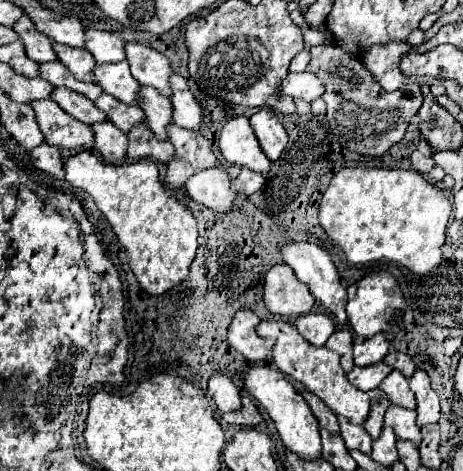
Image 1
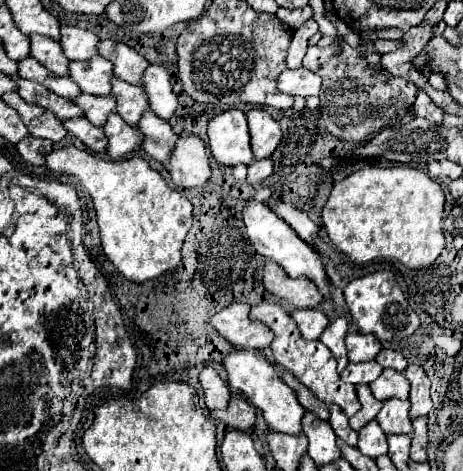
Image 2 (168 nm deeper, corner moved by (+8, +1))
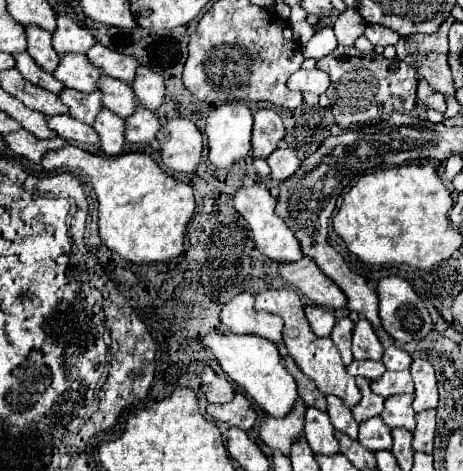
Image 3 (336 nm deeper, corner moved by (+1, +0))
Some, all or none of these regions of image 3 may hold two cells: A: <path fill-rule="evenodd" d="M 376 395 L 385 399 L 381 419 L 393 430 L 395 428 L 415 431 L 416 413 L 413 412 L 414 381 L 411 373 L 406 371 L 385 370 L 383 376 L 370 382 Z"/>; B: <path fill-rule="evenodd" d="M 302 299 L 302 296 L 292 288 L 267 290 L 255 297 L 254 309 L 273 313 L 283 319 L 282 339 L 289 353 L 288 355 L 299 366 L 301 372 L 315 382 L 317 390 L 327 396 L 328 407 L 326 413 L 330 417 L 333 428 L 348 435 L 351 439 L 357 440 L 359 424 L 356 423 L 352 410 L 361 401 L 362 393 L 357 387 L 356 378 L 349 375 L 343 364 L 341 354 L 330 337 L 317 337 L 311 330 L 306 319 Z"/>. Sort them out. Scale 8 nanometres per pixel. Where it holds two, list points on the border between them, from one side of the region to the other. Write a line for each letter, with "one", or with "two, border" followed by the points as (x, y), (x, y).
A: two, border (413, 394), (394, 394), (385, 399)
B: two, border (327, 396), (329, 394), (338, 396), (352, 409)

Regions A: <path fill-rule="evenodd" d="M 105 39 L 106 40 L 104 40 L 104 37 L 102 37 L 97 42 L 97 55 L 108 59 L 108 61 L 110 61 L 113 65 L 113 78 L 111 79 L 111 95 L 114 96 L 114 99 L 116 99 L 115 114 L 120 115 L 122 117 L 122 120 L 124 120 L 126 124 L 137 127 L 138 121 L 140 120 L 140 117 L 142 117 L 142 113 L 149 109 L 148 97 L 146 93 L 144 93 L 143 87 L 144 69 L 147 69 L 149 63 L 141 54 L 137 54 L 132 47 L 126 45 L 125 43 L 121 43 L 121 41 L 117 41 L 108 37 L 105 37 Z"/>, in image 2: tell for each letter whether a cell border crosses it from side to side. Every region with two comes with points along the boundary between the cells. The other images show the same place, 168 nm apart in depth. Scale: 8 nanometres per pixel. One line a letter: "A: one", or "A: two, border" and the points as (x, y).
A: two, border (113, 77), (116, 76), (132, 84), (142, 86)

